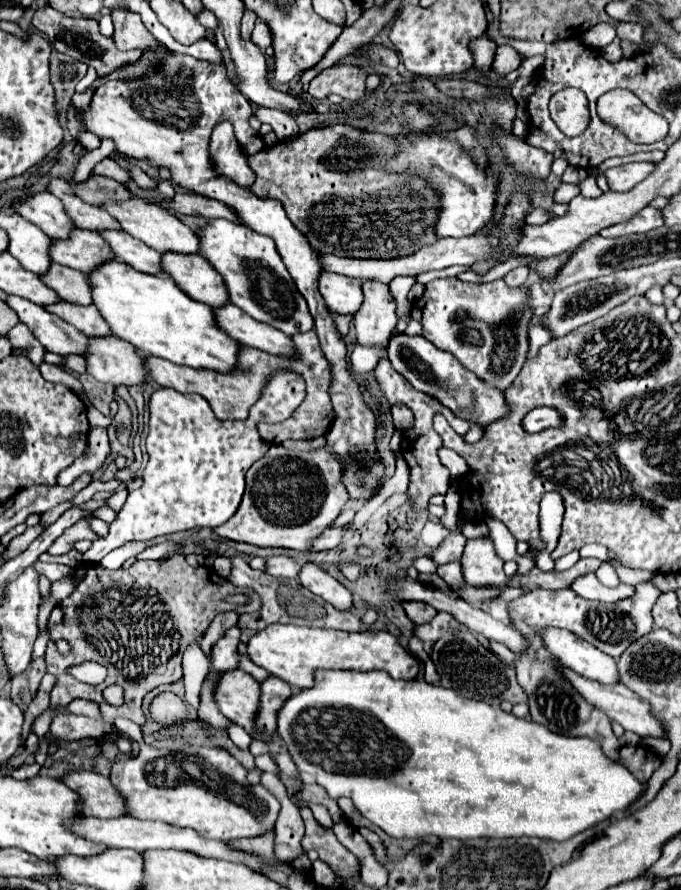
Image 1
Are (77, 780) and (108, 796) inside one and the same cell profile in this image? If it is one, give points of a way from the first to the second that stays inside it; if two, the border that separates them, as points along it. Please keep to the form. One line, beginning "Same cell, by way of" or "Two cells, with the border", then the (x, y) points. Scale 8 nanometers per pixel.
Same cell, by way of (94, 783)

